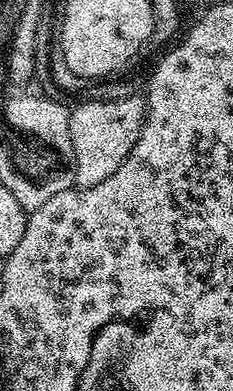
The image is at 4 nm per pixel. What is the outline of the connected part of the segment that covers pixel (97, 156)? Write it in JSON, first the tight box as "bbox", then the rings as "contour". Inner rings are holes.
{"bbox":[69,95,145,188],"contour":[[[139,95],[118,98],[113,101],[84,99],[77,109],[73,108],[69,112],[70,143],[74,147],[76,185],[79,188],[94,187],[110,179],[110,175],[114,175],[114,171],[122,167],[134,143],[138,143],[138,135],[144,125],[145,112],[145,98]]]}

